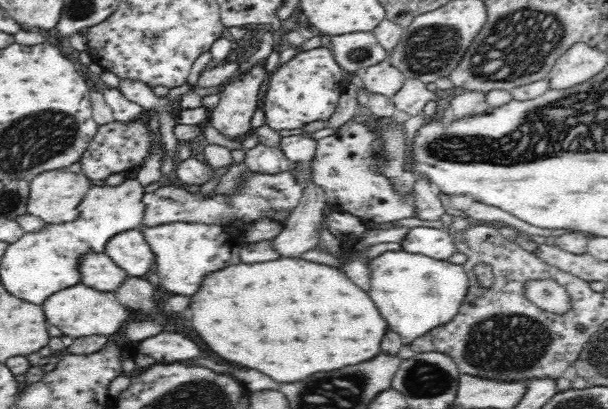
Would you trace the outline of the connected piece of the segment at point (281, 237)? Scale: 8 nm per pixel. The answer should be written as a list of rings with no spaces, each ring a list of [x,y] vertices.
[[[304,161],[304,163],[308,165],[305,169],[301,169],[298,166],[299,163],[292,163],[291,165],[290,173],[293,173],[293,175],[297,177],[296,182],[303,187],[303,193],[299,204],[290,212],[286,221],[282,223],[283,230],[272,240],[272,247],[274,247],[282,257],[300,257],[304,251],[316,247],[320,239],[318,230],[321,228],[322,210],[328,205],[328,201],[323,189],[312,181],[312,170],[309,169],[311,166],[309,165],[310,162],[311,161]]]

